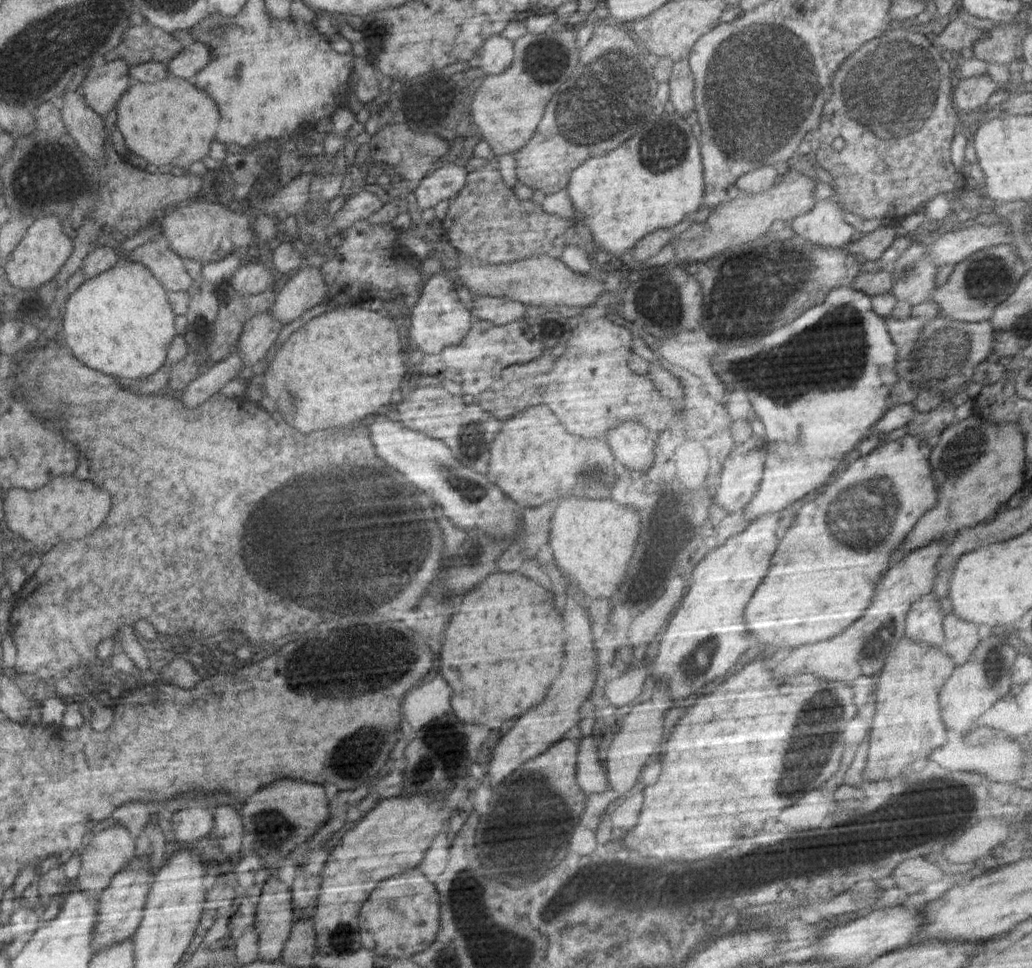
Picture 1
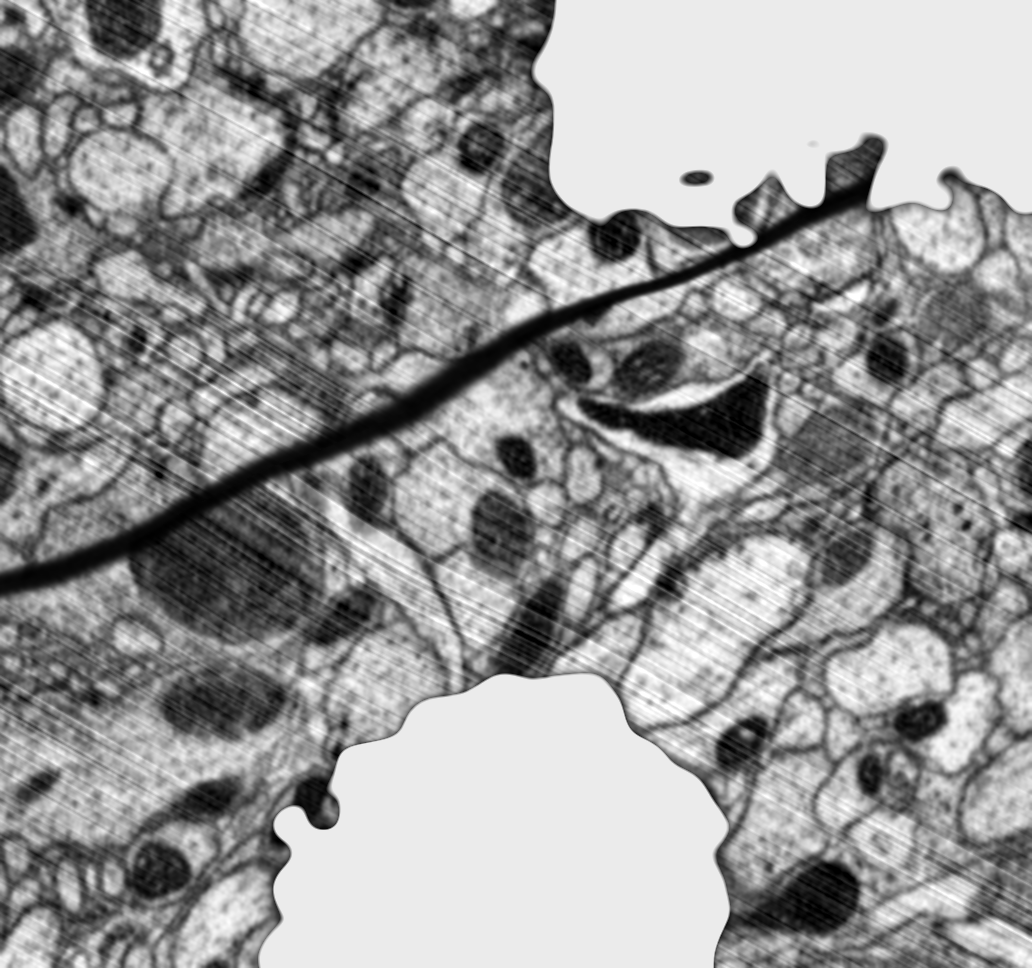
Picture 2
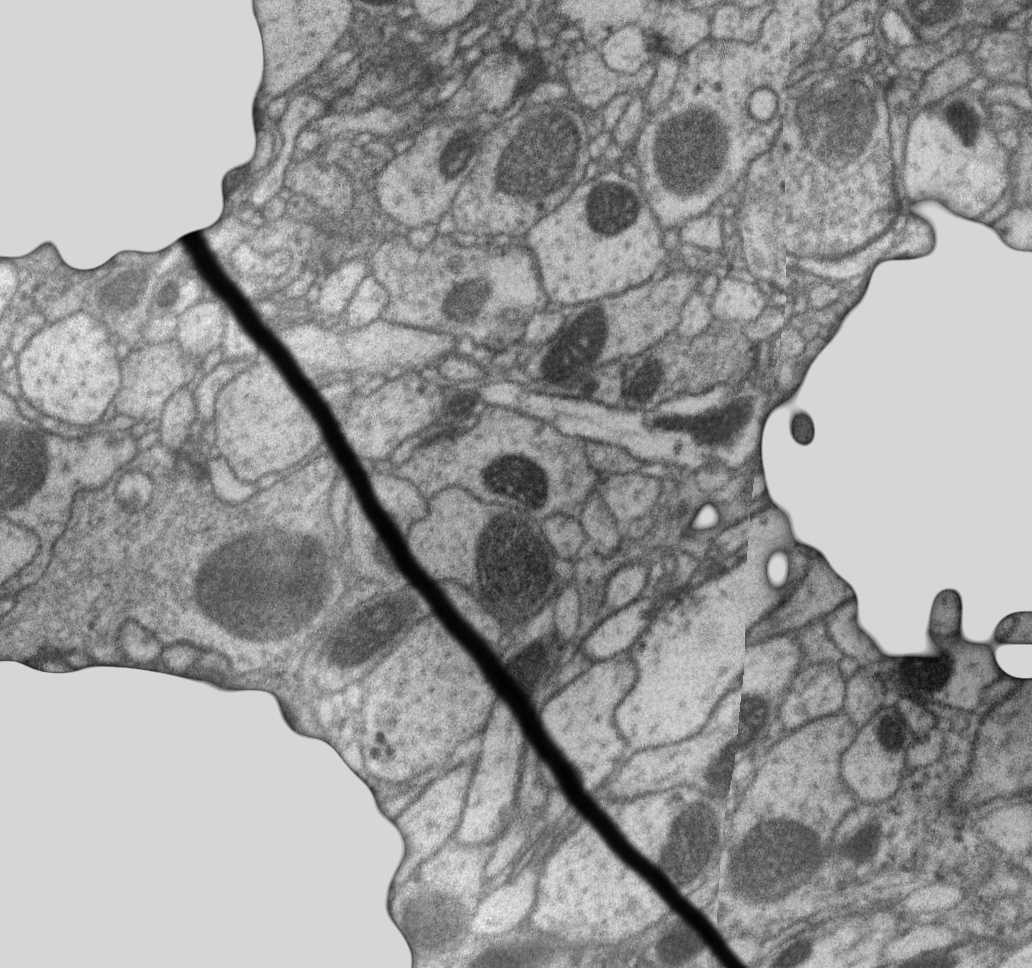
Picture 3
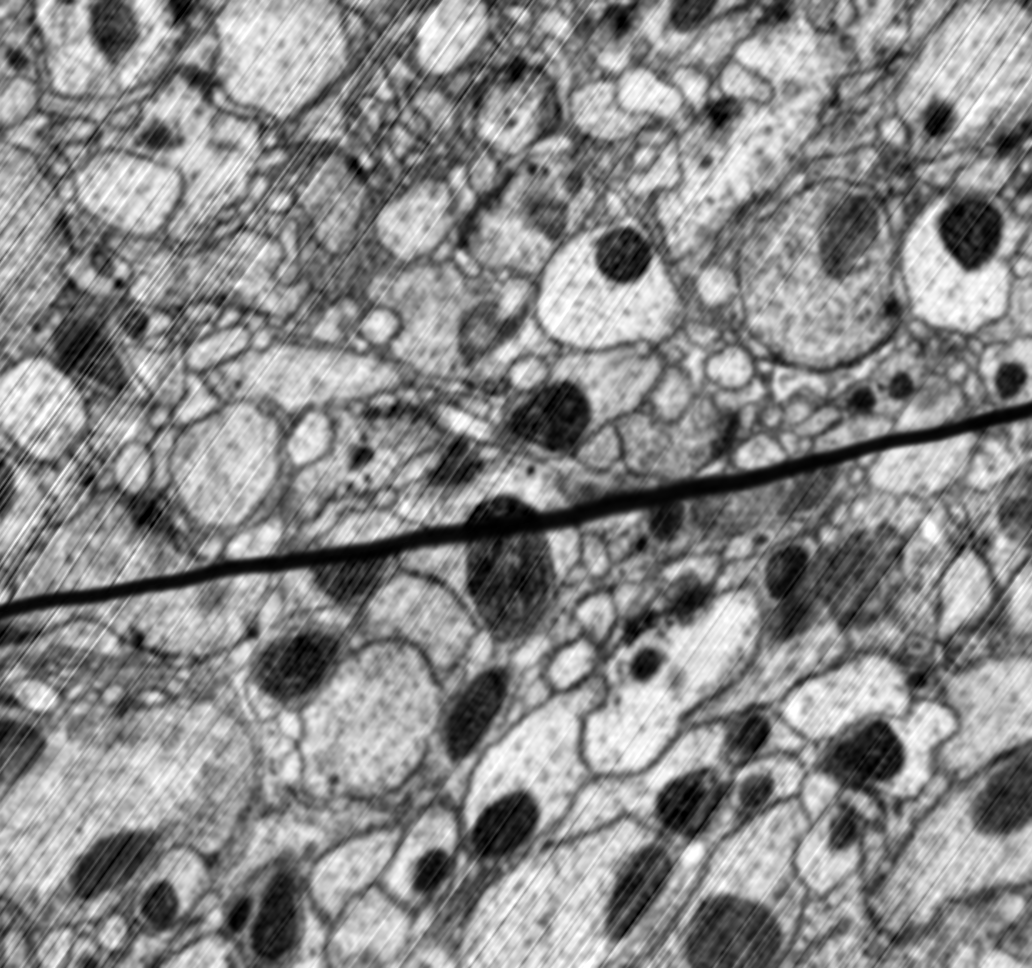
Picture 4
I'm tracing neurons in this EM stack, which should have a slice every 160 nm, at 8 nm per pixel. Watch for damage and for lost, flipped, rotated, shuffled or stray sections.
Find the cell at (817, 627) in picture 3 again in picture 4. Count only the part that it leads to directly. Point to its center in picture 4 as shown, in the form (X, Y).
(760, 732)

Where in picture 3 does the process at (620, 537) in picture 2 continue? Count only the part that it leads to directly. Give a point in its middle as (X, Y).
(625, 586)

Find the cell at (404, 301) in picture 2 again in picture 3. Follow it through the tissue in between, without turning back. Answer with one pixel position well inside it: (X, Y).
(426, 291)

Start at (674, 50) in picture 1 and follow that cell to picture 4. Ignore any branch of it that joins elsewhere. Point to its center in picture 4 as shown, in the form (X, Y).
(598, 116)

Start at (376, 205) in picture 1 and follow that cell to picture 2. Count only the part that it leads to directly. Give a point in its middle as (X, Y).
(282, 309)

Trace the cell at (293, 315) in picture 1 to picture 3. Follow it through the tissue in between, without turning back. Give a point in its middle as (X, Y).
(208, 386)

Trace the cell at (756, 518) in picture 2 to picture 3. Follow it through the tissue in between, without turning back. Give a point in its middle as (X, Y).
(732, 539)

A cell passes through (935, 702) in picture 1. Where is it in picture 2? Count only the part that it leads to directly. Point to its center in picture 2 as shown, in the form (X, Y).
(780, 829)

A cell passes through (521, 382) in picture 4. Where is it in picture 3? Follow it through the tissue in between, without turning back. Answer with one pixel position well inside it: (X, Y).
(541, 328)

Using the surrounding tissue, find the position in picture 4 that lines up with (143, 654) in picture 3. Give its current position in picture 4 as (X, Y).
(100, 652)

